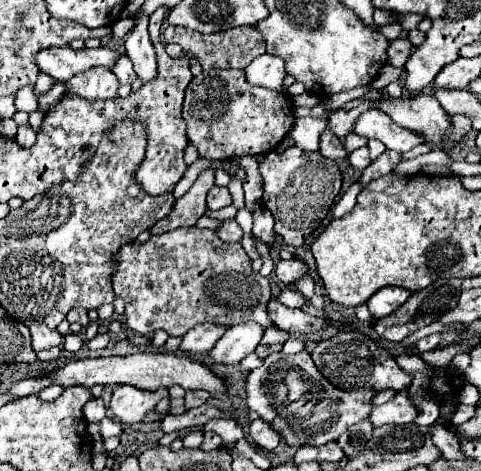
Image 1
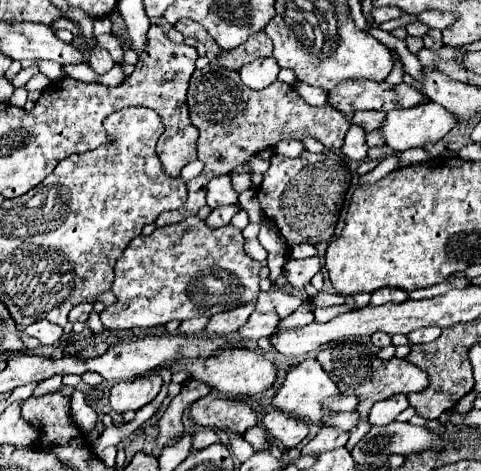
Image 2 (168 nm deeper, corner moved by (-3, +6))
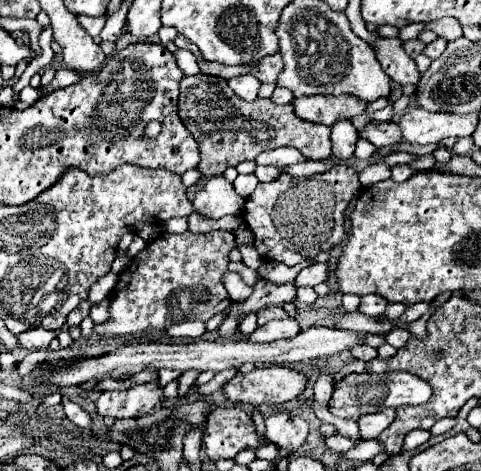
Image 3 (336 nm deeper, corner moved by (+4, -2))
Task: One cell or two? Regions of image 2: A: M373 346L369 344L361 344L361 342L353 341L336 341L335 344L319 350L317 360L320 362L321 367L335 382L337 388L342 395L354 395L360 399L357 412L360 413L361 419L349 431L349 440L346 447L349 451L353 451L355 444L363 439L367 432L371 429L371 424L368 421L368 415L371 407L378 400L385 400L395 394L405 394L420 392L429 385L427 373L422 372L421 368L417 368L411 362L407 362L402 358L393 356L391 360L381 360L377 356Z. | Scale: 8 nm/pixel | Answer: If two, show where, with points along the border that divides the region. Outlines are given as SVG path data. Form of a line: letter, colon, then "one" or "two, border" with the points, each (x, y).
A: one

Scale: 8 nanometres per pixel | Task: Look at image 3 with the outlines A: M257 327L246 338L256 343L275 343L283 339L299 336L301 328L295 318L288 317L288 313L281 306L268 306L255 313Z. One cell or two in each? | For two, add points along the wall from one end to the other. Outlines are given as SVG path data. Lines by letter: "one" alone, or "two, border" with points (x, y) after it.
A: two, border (287, 317), (270, 319), (257, 327)

